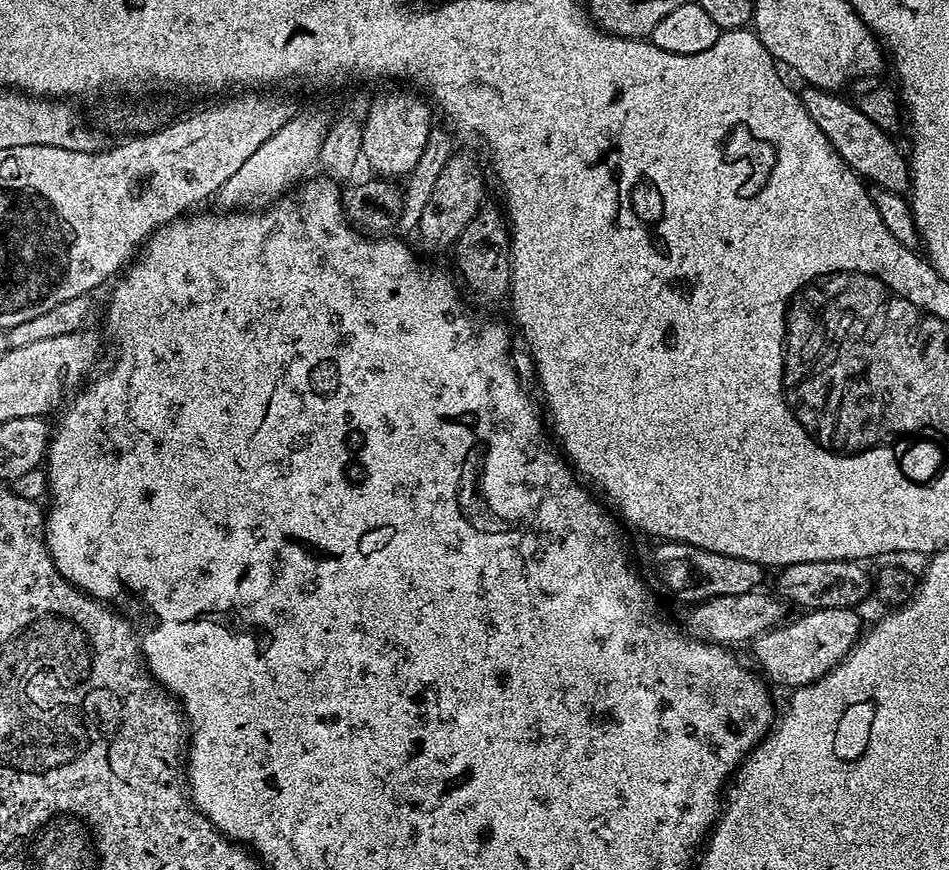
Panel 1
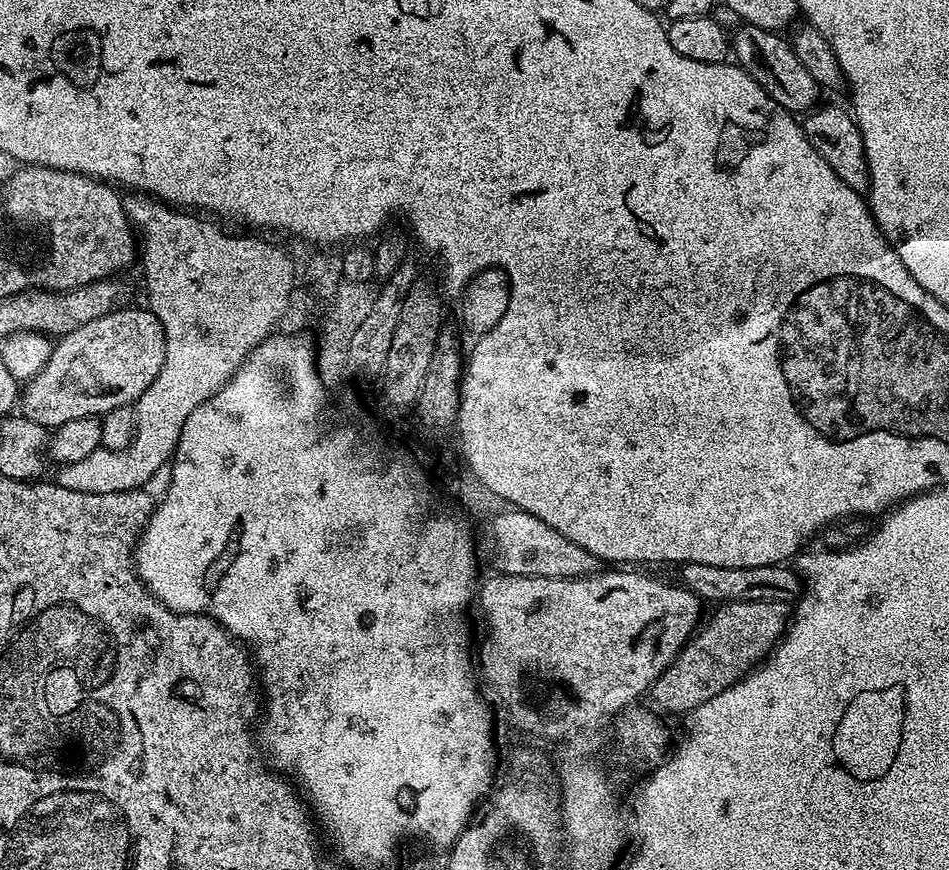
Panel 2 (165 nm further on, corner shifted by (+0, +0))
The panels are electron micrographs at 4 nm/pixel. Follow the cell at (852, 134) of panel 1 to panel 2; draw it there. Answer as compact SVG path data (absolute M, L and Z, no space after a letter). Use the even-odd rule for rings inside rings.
M741 23L730 36L730 52L735 63L772 95L772 101L781 104L786 111L793 114L804 114L817 107L822 89L810 78L810 74L798 62L798 54L794 54L791 39L785 38L780 32L771 32L753 24Z

